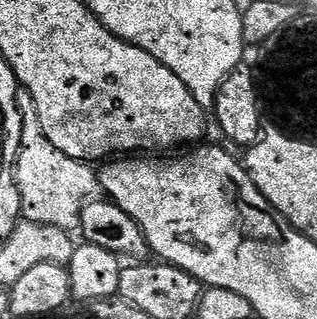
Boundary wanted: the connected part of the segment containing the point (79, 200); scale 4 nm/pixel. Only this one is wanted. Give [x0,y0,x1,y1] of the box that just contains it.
[16,89,99,232]

